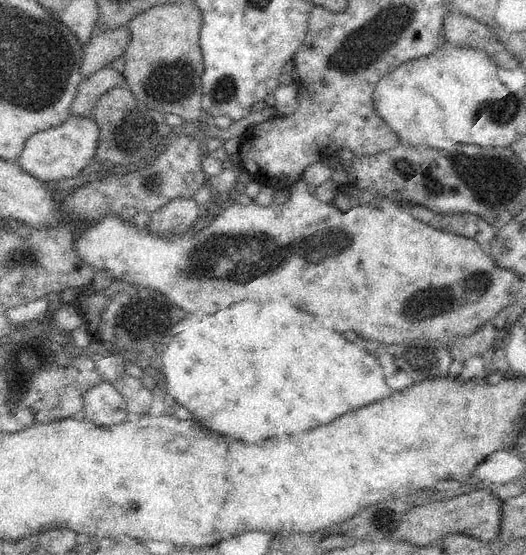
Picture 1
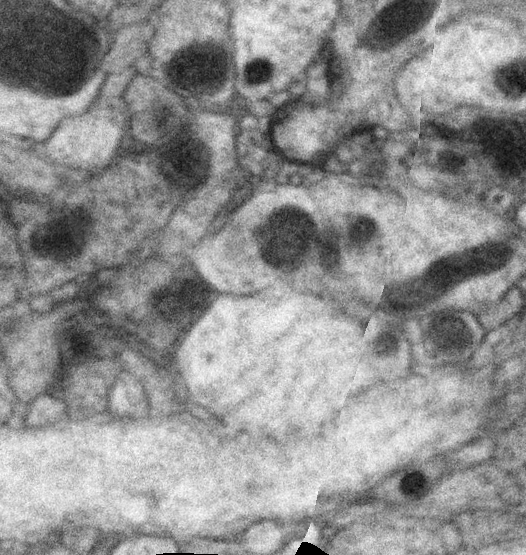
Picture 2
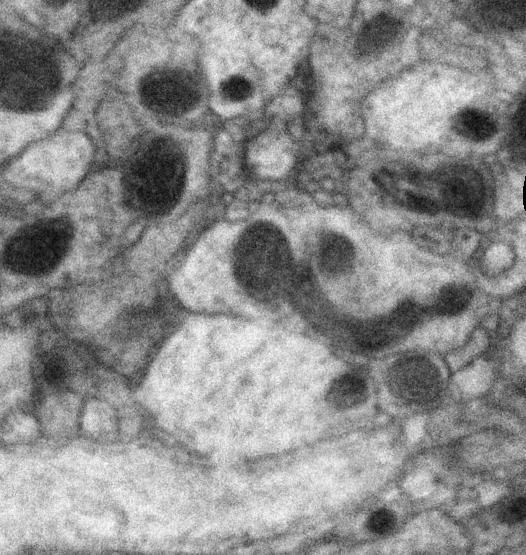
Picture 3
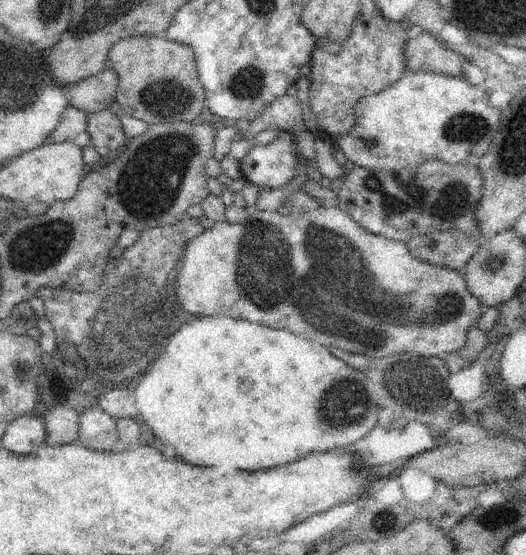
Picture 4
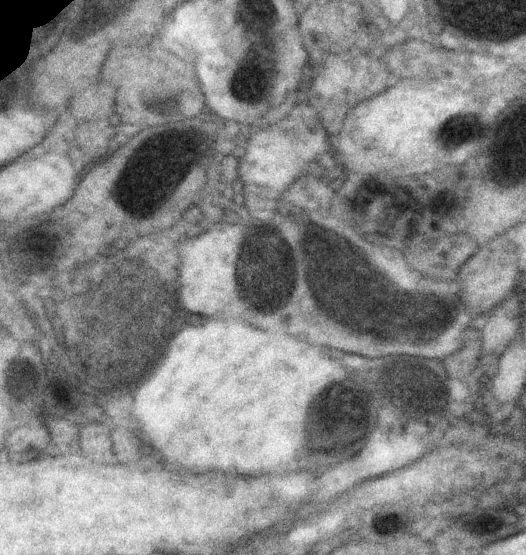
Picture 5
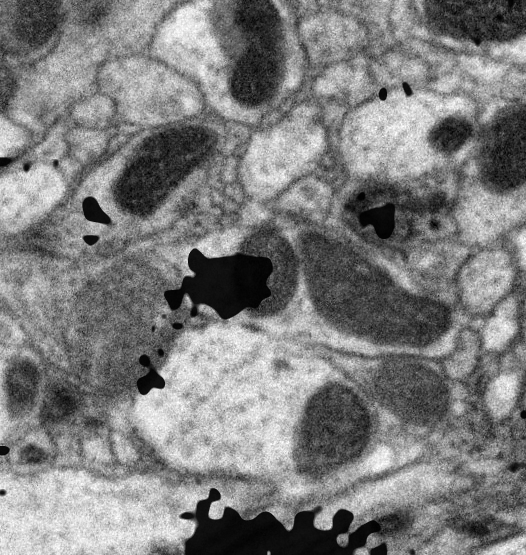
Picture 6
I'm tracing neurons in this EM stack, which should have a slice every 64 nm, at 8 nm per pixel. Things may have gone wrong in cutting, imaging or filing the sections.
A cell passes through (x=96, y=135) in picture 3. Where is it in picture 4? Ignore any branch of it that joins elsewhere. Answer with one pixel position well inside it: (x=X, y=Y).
(x=73, y=129)

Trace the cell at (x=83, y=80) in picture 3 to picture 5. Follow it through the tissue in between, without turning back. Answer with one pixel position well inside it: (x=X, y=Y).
(x=94, y=104)

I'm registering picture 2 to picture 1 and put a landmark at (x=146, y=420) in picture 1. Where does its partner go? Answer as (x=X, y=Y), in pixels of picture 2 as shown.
(x=168, y=408)

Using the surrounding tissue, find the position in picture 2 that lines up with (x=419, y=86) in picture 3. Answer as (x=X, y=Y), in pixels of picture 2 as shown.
(x=449, y=47)

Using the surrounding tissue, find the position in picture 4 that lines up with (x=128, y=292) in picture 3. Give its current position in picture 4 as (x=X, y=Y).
(x=128, y=292)

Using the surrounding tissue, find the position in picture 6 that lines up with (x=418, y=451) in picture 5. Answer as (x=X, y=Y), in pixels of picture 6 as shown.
(x=418, y=451)

